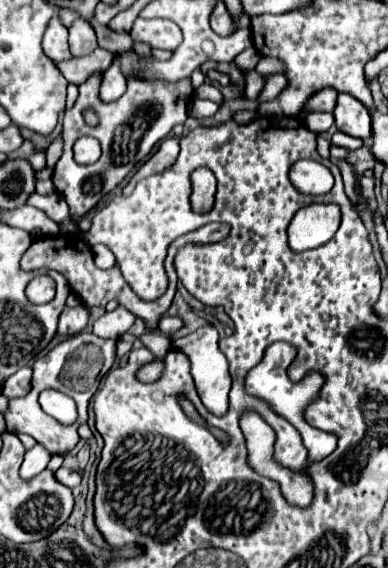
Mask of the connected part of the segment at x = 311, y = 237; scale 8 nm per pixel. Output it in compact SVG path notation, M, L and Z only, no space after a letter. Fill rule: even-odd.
M309 204L293 216L289 224L289 246L295 252L327 244L339 228L337 204Z

